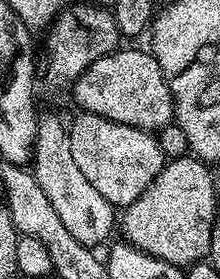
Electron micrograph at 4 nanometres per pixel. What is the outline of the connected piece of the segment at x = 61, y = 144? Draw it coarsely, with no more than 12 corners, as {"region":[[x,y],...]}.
{"region":[[66,124],[36,126],[30,170],[66,230],[95,249],[118,212],[78,170]]}

